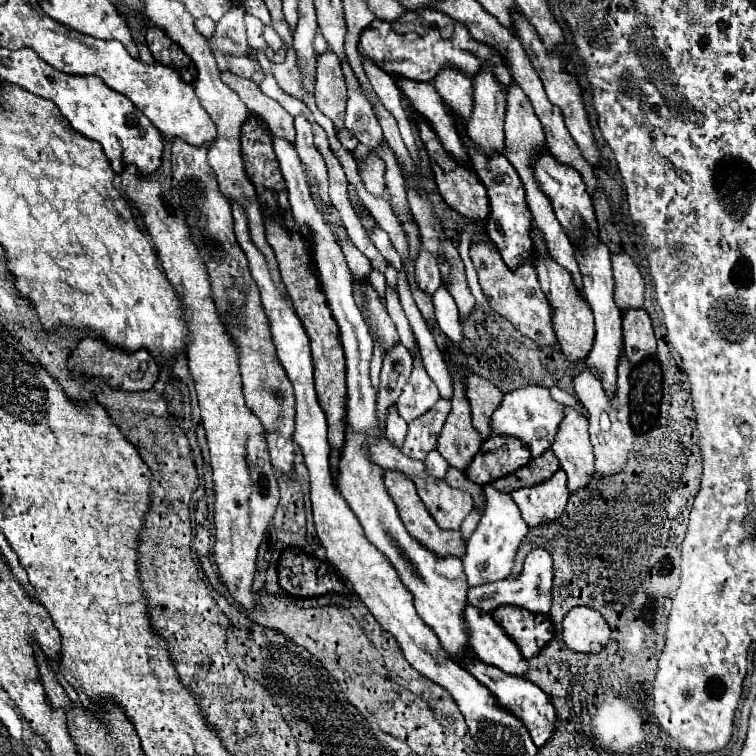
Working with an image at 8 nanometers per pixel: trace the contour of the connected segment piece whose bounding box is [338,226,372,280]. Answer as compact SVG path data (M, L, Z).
M343 226L338 228L341 249L346 258L348 267L356 279L366 279L372 271L369 260L351 242Z

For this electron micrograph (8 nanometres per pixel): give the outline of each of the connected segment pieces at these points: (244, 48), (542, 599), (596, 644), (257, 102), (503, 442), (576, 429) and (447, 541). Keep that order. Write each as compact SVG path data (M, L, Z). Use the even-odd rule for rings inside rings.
M233 3L231 11L217 23L217 31L211 39L211 49L221 71L227 71L227 55L247 55L249 51L243 17L245 11L241 3Z
M533 549L527 559L521 575L517 579L504 579L489 584L477 585L469 589L469 605L491 613L497 607L503 605L517 605L523 609L529 609L533 613L543 613L547 615L551 609L551 581L553 581L553 561L551 555L547 555L545 549Z
M573 607L563 617L563 641L567 647L579 653L601 651L611 635L605 619L591 607Z
M227 71L227 73L221 73L221 81L239 95L239 99L247 105L247 109L251 113L255 113L257 117L261 117L265 121L265 125L269 127L273 137L283 137L291 143L295 141L293 117L277 101L263 95L251 79L243 79L243 77L237 77Z
M491 435L473 457L473 463L465 471L467 477L477 485L493 483L519 467L527 465L531 453L523 441L517 437L495 437Z
M565 407L567 415L557 431L553 453L561 463L561 469L567 473L567 489L575 493L589 485L593 477L593 447L589 441L589 425L577 411Z
M385 471L385 487L387 487L391 499L393 499L395 505L397 505L399 517L401 517L407 533L409 533L415 541L419 541L425 549L433 551L437 557L447 557L447 555L453 555L453 557L459 557L459 559L463 557L463 553L465 553L465 541L463 541L463 537L461 537L461 531L443 531L443 529L437 527L437 523L433 521L433 517L425 511L425 505L421 503L413 481L407 481L407 477L401 475L401 473L395 473L395 471L387 473L387 471Z

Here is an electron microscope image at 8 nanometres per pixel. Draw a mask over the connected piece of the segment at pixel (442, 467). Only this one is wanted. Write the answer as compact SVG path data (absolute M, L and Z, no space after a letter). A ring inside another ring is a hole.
M433 449L433 451L429 451L429 455L425 457L425 471L431 475L431 477L435 477L435 479L443 479L445 477L445 473L447 473L447 469L449 469L449 463Z

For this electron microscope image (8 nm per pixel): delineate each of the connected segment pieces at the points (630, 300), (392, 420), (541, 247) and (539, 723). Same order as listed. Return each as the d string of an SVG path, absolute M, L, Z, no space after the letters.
M613 255L613 275L615 275L615 303L621 311L641 309L645 301L645 281L631 261L629 255Z
M395 407L389 409L385 435L389 437L389 441L393 441L393 445L397 445L397 447L401 449L401 445L403 445L403 441L405 441L405 435L407 435L407 423L399 417L399 413L395 411Z
M535 229L535 233L531 233L531 237L535 239L535 253L537 253L537 261L535 261L535 269L539 275L539 283L541 289L551 305L551 321L553 321L553 329L559 341L559 347L563 351L563 355L569 361L585 361L591 347L593 347L593 339L595 339L595 325L593 325L593 313L587 305L587 301L583 301L579 297L579 293L575 291L575 285L571 281L571 275L559 267L555 261L551 261L551 257L547 255L547 247L545 241L539 233L539 229Z
M463 659L461 665L463 665L471 675L475 675L477 681L483 683L483 685L497 697L497 701L499 701L503 707L507 705L507 709L509 709L511 713L515 713L515 715L525 723L525 727L529 729L529 733L531 733L531 737L533 737L533 743L535 743L537 747L543 747L543 745L551 739L551 735L553 735L553 731L555 731L555 727L557 727L557 713L555 713L555 707L551 705L549 697L547 697L535 683L531 683L531 681L525 679L525 677L507 675L507 673L503 673L501 669L495 669L495 667L491 667L491 665L485 665L485 663L479 661L479 659Z

